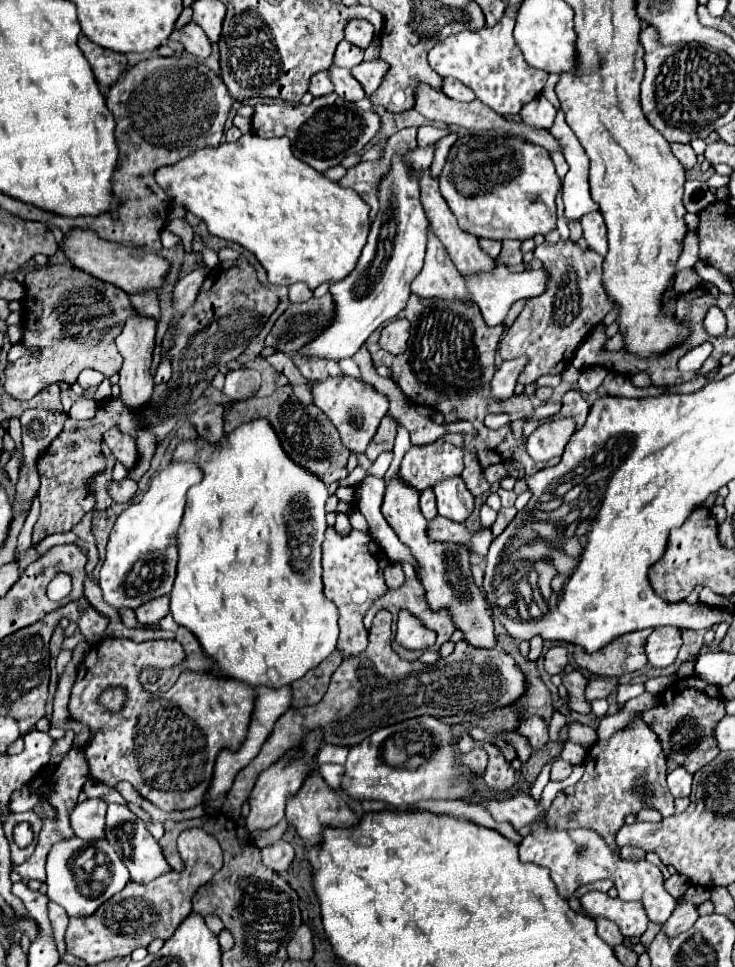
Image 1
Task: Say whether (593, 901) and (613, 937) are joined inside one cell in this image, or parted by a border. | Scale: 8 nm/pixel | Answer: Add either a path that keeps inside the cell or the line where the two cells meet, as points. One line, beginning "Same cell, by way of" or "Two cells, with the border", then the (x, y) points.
Two cells, with the border (594, 918), (602, 917), (607, 918), (609, 921), (615, 922), (618, 925), (618, 928), (620, 928), (620, 932), (624, 937)

